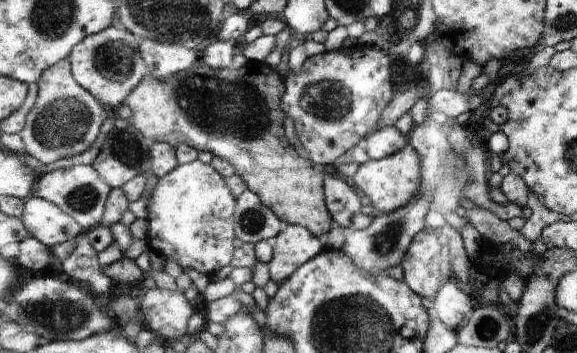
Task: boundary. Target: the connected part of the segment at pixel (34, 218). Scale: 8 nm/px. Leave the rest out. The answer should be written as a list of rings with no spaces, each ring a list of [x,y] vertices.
[[[34,195],[27,203],[23,223],[41,243],[56,248],[85,232],[84,227],[65,210],[47,199]]]

